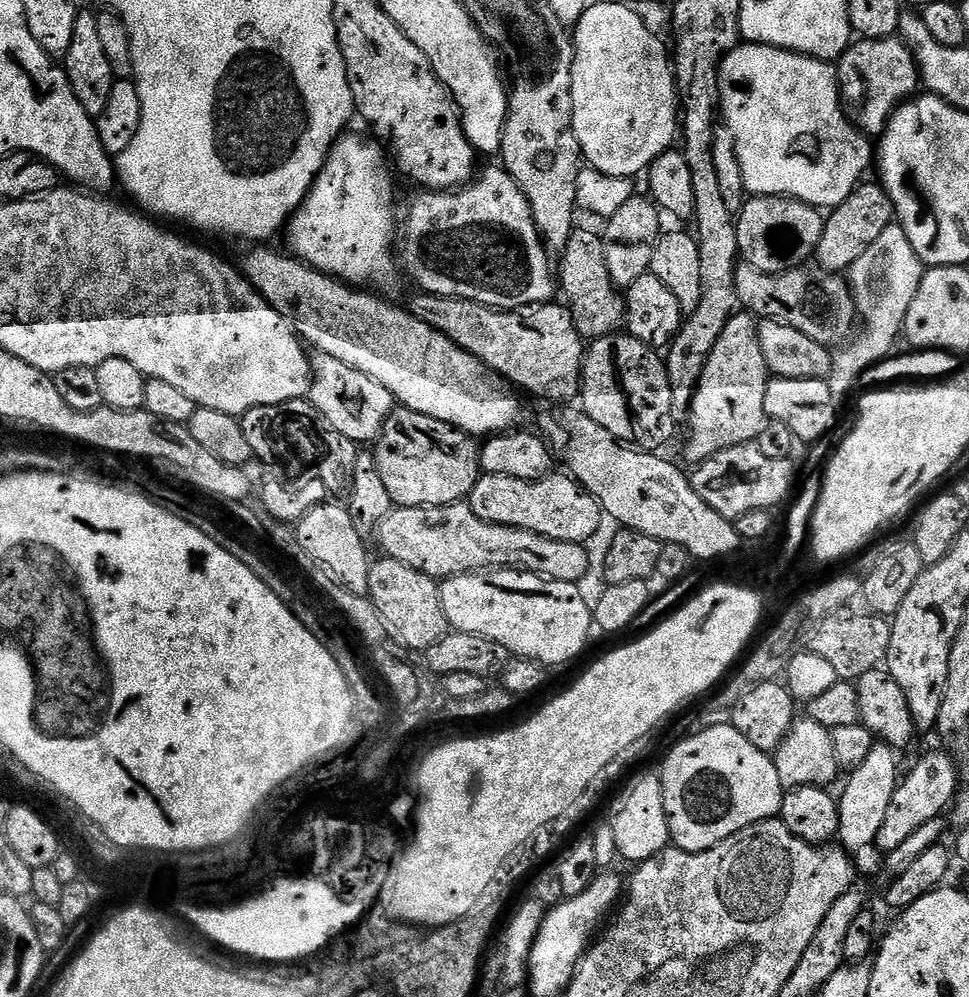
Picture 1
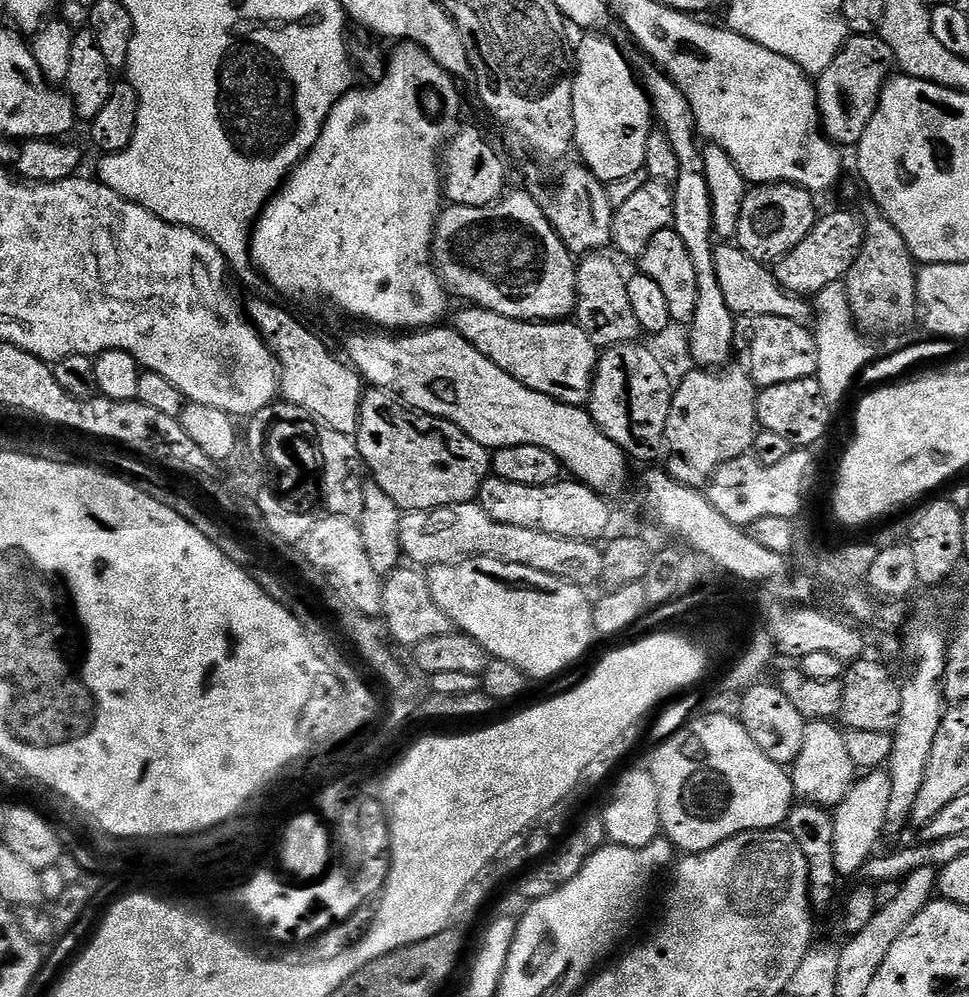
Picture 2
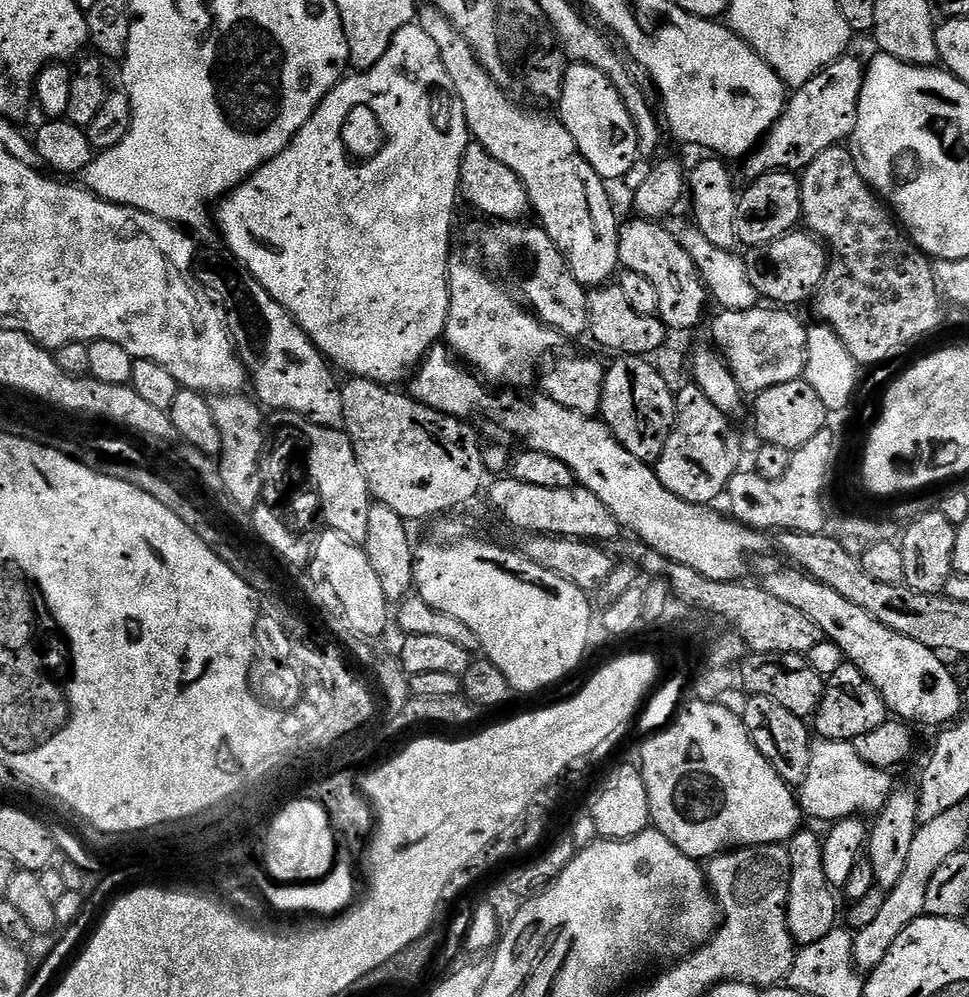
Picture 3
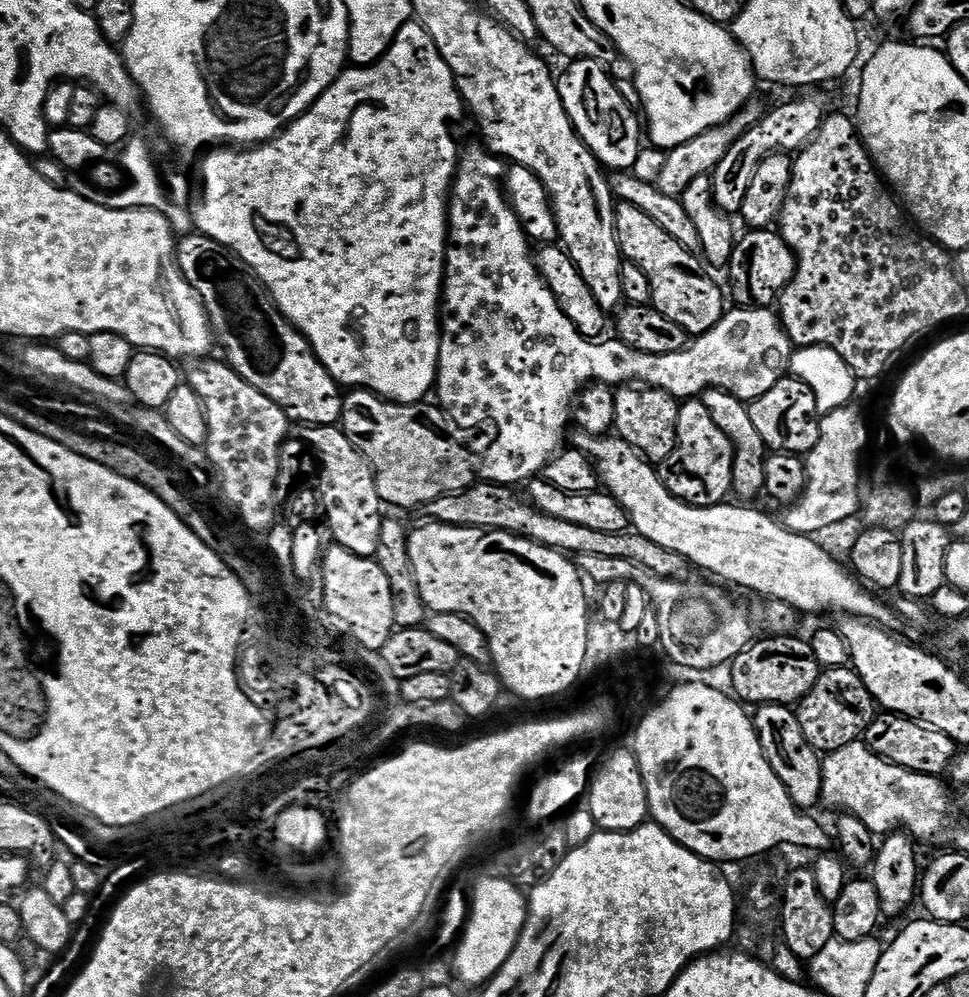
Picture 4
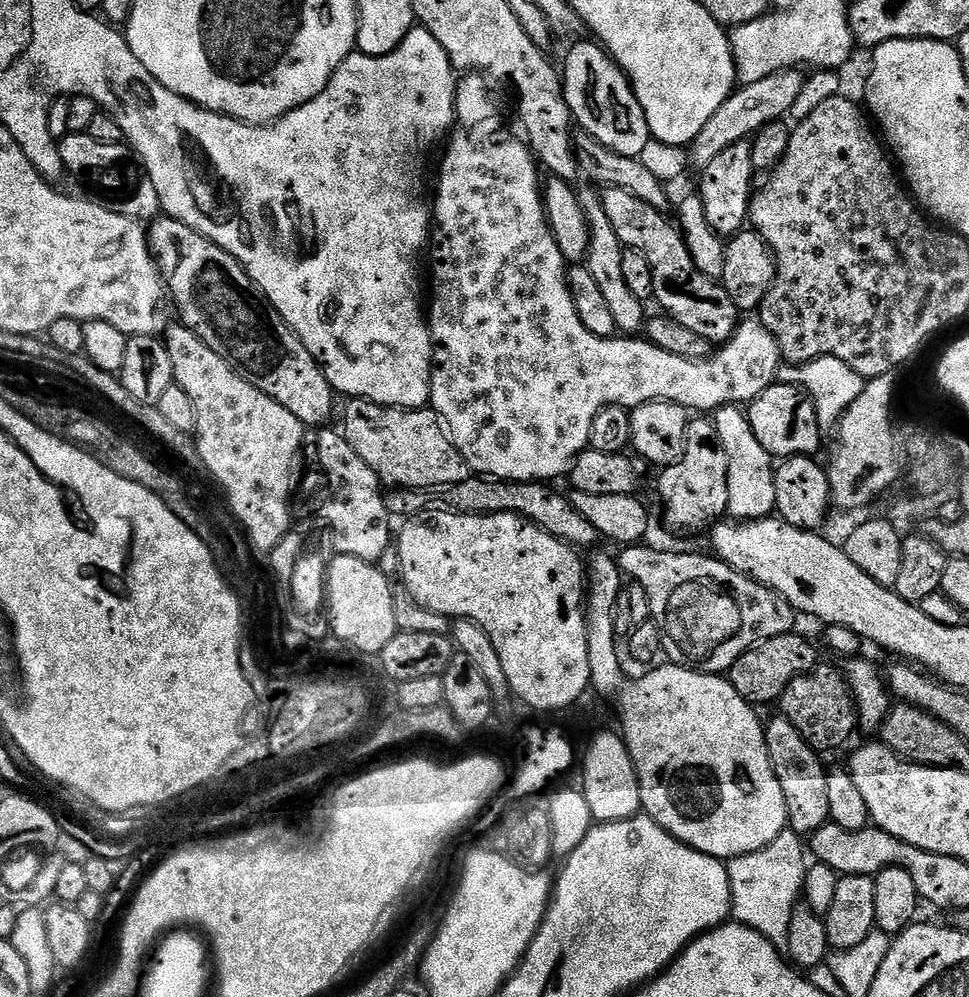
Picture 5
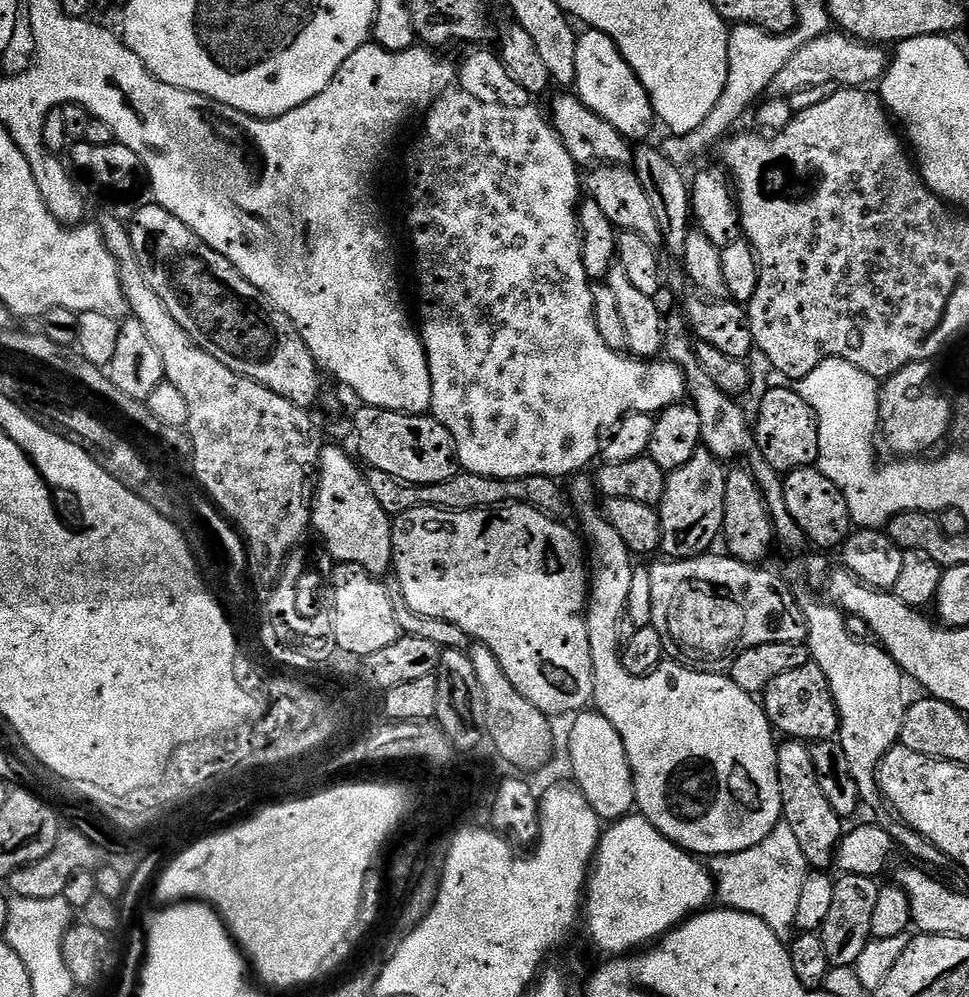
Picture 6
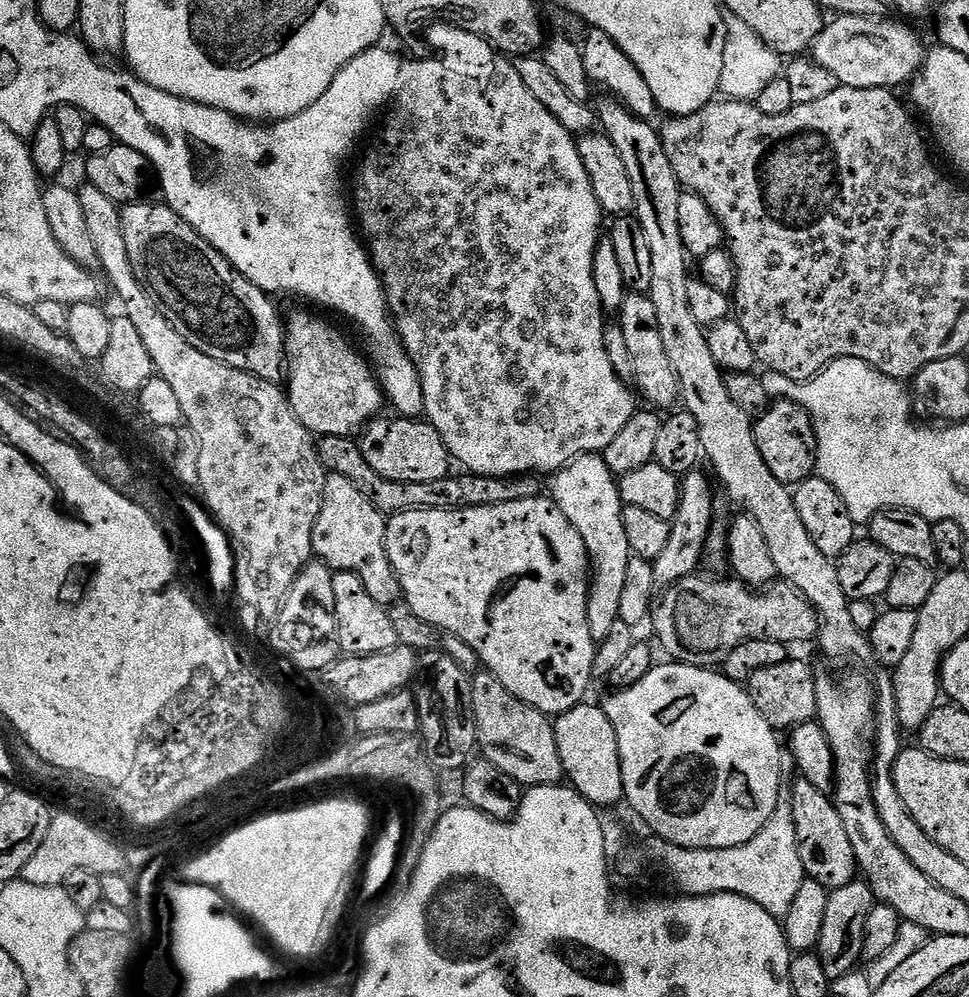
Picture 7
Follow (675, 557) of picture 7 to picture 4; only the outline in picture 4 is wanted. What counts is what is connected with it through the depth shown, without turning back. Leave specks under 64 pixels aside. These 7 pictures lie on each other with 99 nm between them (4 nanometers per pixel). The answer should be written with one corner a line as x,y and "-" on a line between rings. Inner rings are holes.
688,398
680,404
676,445
659,465
660,480
687,504
709,508
725,503
732,492
732,471
734,470
734,446
726,434
718,428
718,422
706,410
703,399

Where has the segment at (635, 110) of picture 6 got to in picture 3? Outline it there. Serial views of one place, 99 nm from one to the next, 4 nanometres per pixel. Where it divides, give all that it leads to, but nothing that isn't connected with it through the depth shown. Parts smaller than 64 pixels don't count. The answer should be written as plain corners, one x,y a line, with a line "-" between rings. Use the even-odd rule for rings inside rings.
569,63
558,107
559,119
563,120
566,130
570,130
580,153
588,159
590,166
594,166
596,173
605,182
623,181
641,155
639,134
630,110
608,74
592,64

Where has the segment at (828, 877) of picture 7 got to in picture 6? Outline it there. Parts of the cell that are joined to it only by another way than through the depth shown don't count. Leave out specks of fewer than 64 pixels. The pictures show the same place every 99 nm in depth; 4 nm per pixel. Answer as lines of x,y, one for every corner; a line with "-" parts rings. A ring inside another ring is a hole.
785,739
776,749
776,769
780,787
780,811
783,823
794,830
802,854
806,854
809,869
828,870
833,867
836,849
846,835
845,821
834,814
822,786
818,786
818,774
814,774
812,751
803,740

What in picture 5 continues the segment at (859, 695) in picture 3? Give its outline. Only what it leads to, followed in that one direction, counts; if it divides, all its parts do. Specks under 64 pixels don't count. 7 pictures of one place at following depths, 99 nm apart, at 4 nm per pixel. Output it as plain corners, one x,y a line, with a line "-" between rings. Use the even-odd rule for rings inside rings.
817,666
804,676
794,678
790,686
781,694
778,701
779,715
785,716
806,738
806,742
815,752
827,754
835,748
840,748
852,736
852,731
857,731
858,721
856,718
856,701
852,699
843,675
832,668

